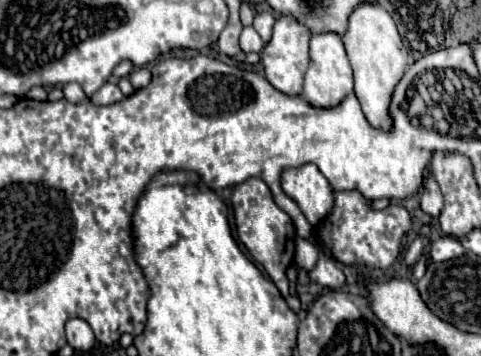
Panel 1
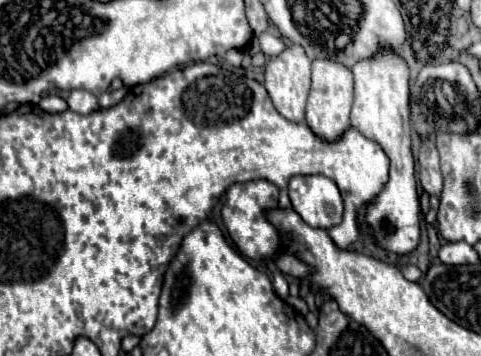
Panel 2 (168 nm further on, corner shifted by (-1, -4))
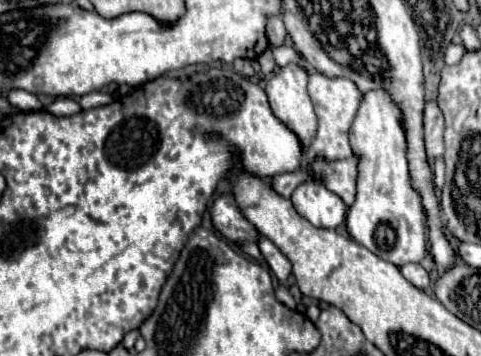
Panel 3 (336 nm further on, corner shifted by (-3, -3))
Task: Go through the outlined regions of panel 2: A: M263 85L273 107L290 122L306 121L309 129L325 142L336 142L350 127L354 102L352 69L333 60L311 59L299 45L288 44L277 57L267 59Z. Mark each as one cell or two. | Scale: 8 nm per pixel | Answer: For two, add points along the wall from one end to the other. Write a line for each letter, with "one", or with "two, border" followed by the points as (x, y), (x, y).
A: two, border (313, 60), (311, 62), (311, 81), (305, 102), (306, 120)

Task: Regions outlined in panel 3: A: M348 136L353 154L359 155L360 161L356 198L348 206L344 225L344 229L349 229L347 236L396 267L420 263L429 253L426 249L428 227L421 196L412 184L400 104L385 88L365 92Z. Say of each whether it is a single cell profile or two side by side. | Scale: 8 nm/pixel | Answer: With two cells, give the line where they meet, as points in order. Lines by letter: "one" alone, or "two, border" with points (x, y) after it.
A: one

